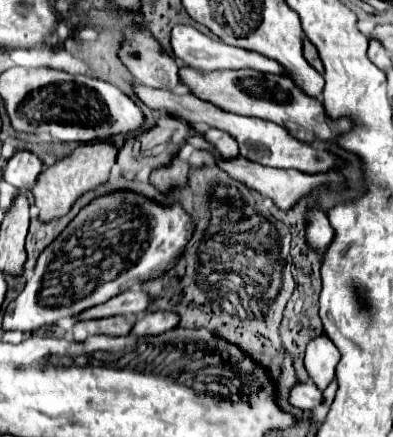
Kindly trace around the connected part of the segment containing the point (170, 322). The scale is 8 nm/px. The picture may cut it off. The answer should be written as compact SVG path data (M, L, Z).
M147 312L135 326L133 334L137 336L149 336L149 334L163 334L165 330L171 330L179 324L179 314L175 312Z

